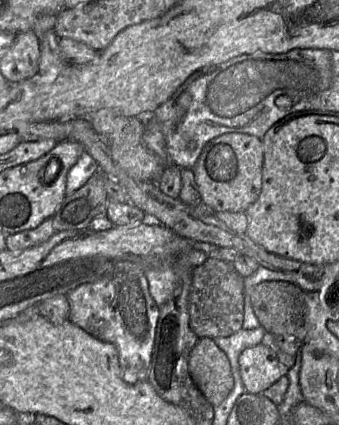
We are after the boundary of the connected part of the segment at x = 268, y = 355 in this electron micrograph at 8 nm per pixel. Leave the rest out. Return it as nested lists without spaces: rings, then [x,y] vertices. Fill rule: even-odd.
[[[262,343],[243,350],[239,356],[239,366],[246,392],[259,395],[286,376],[289,370],[276,354]]]

